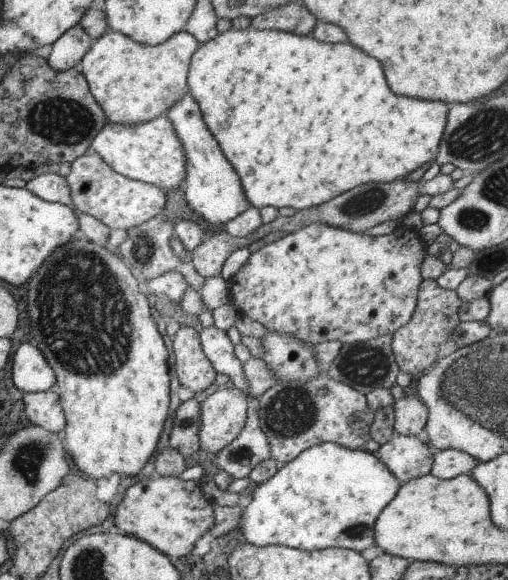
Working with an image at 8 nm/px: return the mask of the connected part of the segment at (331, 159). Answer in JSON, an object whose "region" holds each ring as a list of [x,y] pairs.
{"region":[[[251,27],[245,30],[231,28],[224,33],[217,33],[213,39],[199,44],[193,52],[188,65],[186,84],[188,85],[188,95],[197,102],[198,110],[201,111],[202,123],[205,124],[210,135],[217,142],[221,153],[238,175],[246,200],[251,206],[258,209],[265,206],[281,209],[281,207],[287,206],[293,207],[296,211],[302,210],[324,204],[355,185],[401,180],[411,171],[415,171],[417,167],[434,161],[446,124],[447,107],[443,103],[417,101],[417,99],[393,95],[383,79],[381,65],[373,57],[367,57],[363,51],[359,51],[351,43],[337,43],[337,45],[331,43],[329,45],[329,43],[319,43],[319,41],[315,41],[315,38],[311,39],[311,35],[302,36],[277,30],[256,30]]]}

